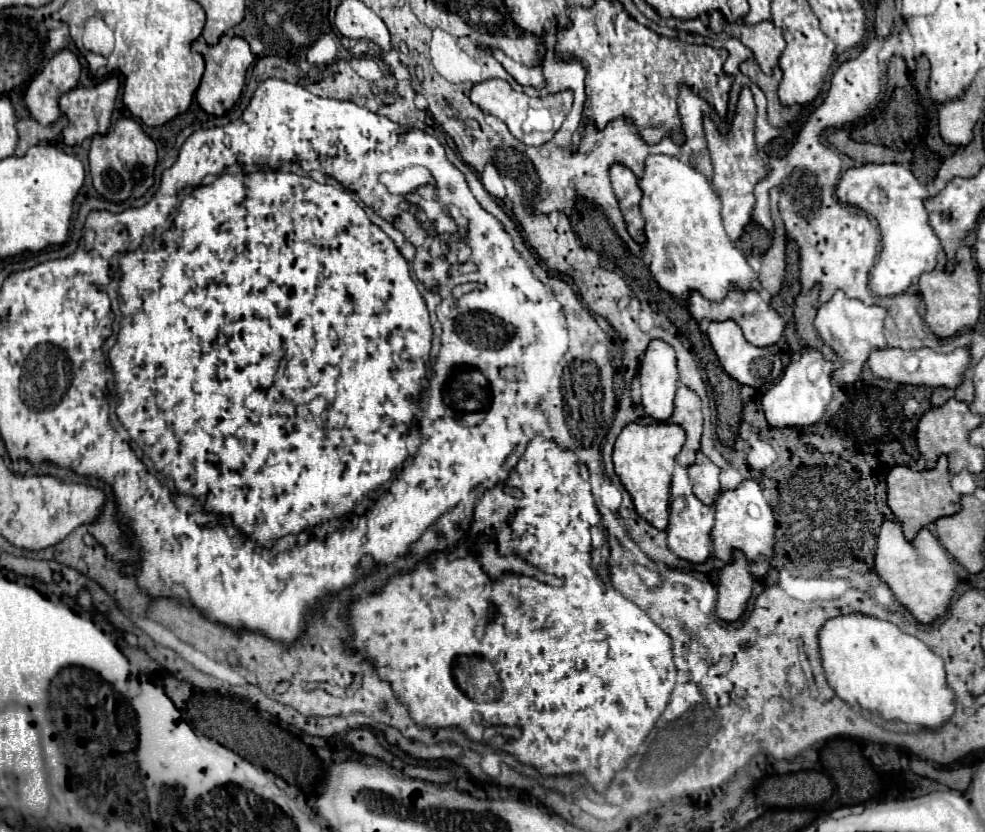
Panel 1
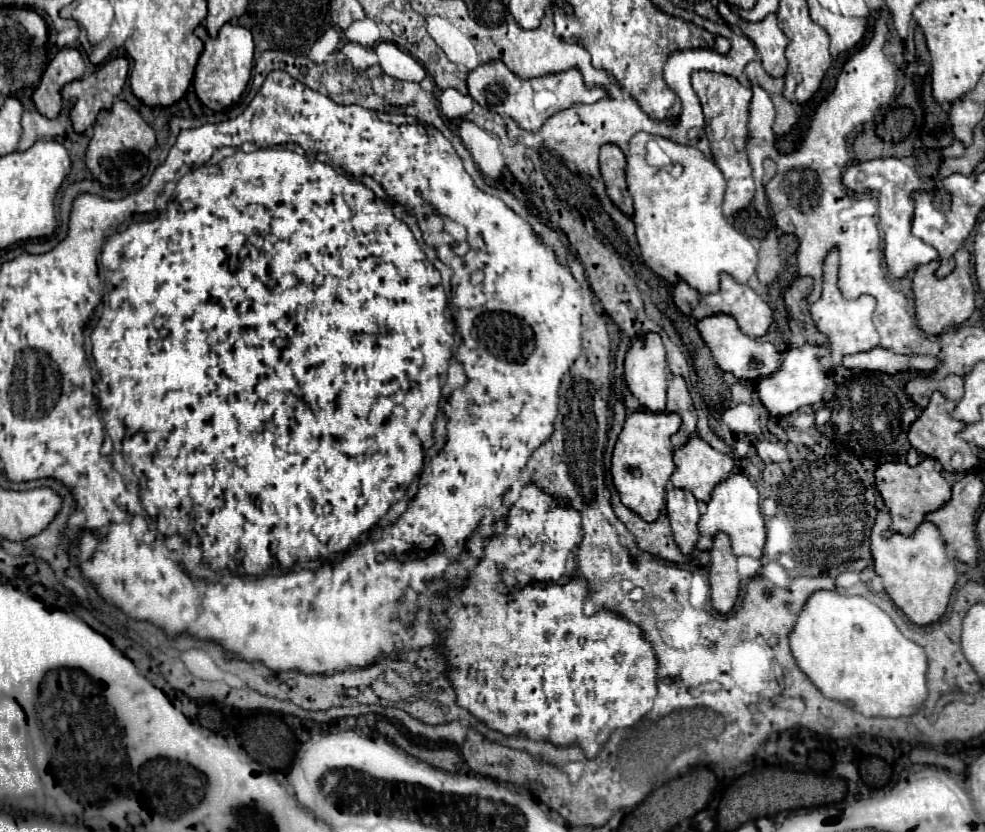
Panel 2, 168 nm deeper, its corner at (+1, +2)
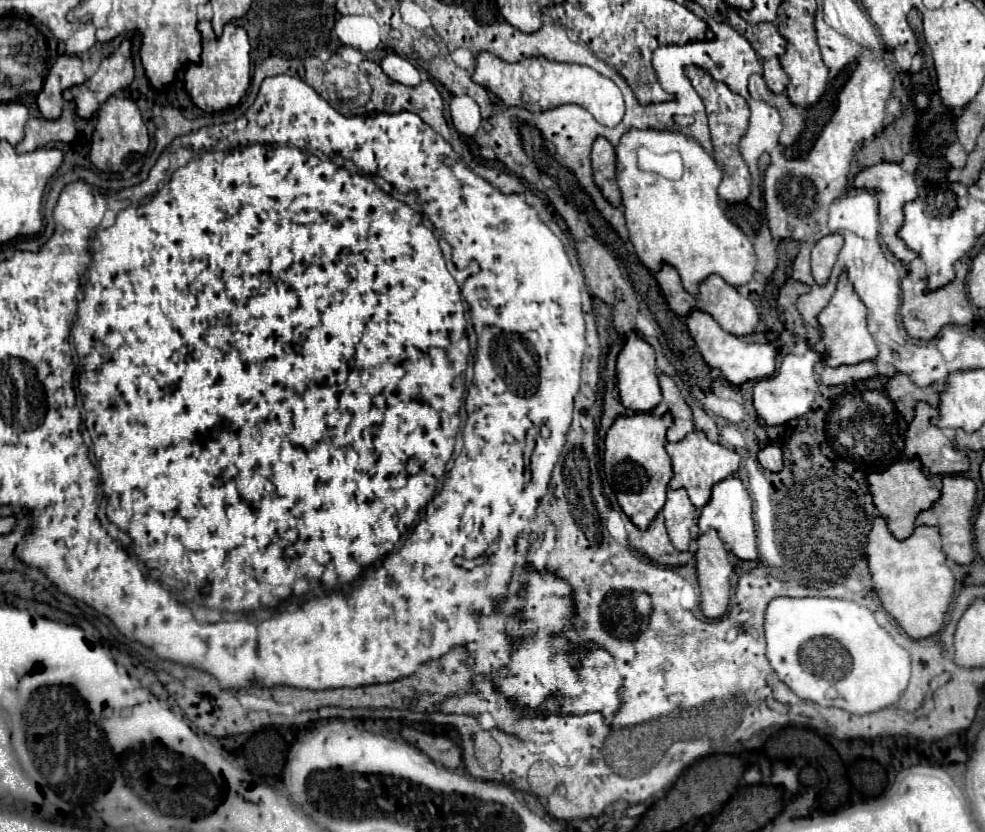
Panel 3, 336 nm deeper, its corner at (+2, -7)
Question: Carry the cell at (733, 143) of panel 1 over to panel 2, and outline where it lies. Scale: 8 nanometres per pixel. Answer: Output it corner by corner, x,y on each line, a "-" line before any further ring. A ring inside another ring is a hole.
695,72
691,76
693,90
697,92
703,114
707,118
707,138
711,144
713,160
721,168
727,190
725,190
725,202
723,202
723,214
725,218
735,216
739,210
747,208
753,200
755,186
751,176
751,164
747,158
747,140
749,140
749,100
751,100
751,88
741,86
735,78
723,76
723,74
711,74
711,72

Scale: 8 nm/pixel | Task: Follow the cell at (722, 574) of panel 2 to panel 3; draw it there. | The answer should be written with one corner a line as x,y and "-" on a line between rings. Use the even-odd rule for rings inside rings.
714,529
702,533
696,551
696,575
702,593
702,613
708,619
718,619
730,603
730,573
728,551

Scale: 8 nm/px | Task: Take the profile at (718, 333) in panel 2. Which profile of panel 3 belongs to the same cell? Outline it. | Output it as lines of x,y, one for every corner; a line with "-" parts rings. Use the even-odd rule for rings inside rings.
694,309
688,319
686,319
688,331
692,339
696,341
696,347
700,353
704,353
704,361
710,367
716,367
722,371
722,375
732,383
732,385
742,385
752,379
764,379
770,377
776,371
776,353
772,345
760,345
760,343
750,343
744,341
742,337
736,337
732,333
726,333
708,313
700,313

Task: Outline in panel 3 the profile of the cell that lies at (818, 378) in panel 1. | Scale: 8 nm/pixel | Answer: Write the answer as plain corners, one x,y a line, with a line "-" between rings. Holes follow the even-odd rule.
806,351
804,355
788,353
782,359
780,369
766,379
756,381
754,385
754,409
766,421
766,425
784,425
790,419
802,417
810,411
814,397
816,397
816,377
814,377
814,363
820,361
820,355
814,351

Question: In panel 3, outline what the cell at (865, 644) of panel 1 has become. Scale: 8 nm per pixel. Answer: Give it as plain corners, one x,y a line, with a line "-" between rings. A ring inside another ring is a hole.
776,597
768,603
766,613
764,613
764,635
766,635
766,657
770,661
770,667
774,669
774,673
778,675
778,679
782,683
786,683
790,687
792,693
796,693
800,699
806,701
814,701
822,707
840,707
846,709
850,713
856,715
864,715
864,713
874,713
880,711
888,705
894,705
900,697
900,693
906,689
908,679
910,679
910,655
906,649
902,649
874,619
872,611
866,609
864,605
858,605
854,601
844,601
844,599
830,599
830,597

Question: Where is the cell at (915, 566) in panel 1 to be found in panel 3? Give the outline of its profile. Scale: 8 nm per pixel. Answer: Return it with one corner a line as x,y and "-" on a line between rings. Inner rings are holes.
876,517
868,535
866,557
874,589
884,609
898,621
898,625
912,639
924,639
938,633
944,623
944,615
948,611
956,583
952,569
946,565
946,555
940,545
938,529
918,525
908,539
898,541
888,531
884,519

